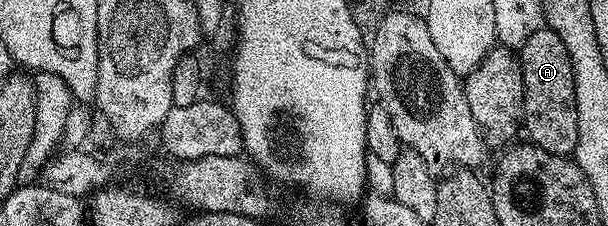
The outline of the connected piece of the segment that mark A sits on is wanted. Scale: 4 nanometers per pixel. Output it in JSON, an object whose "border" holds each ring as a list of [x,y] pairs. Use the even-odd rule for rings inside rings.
{"border":[[[542,28],[531,32],[527,40],[519,47],[521,71],[523,72],[523,112],[521,120],[523,130],[527,133],[528,141],[534,146],[543,148],[552,154],[562,156],[572,155],[579,140],[579,116],[575,108],[575,76],[571,72],[571,56],[567,56],[567,48],[563,40],[555,36],[555,32],[548,28]]]}

